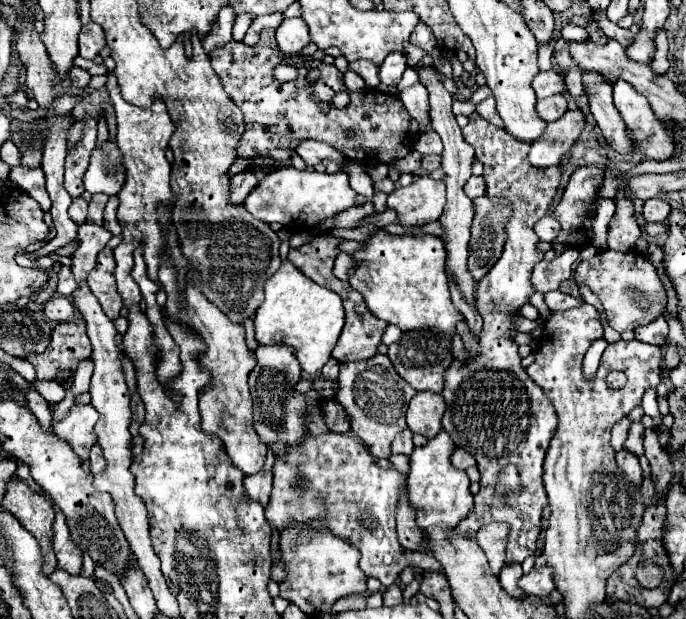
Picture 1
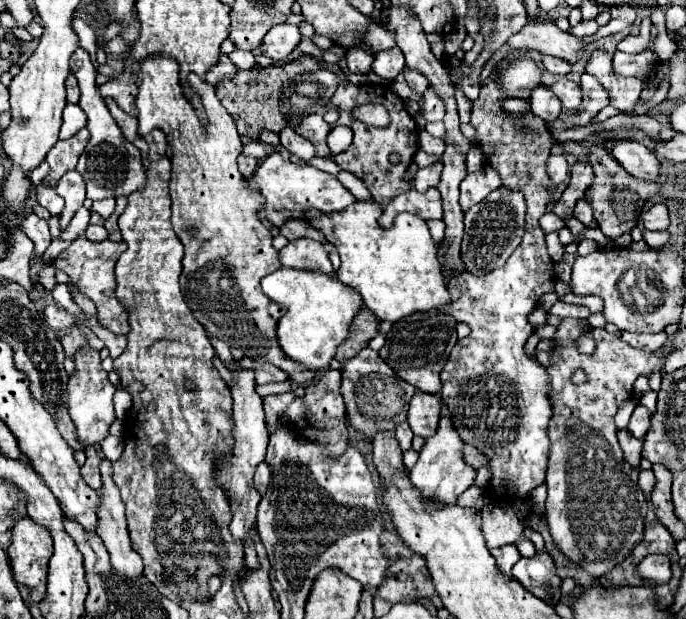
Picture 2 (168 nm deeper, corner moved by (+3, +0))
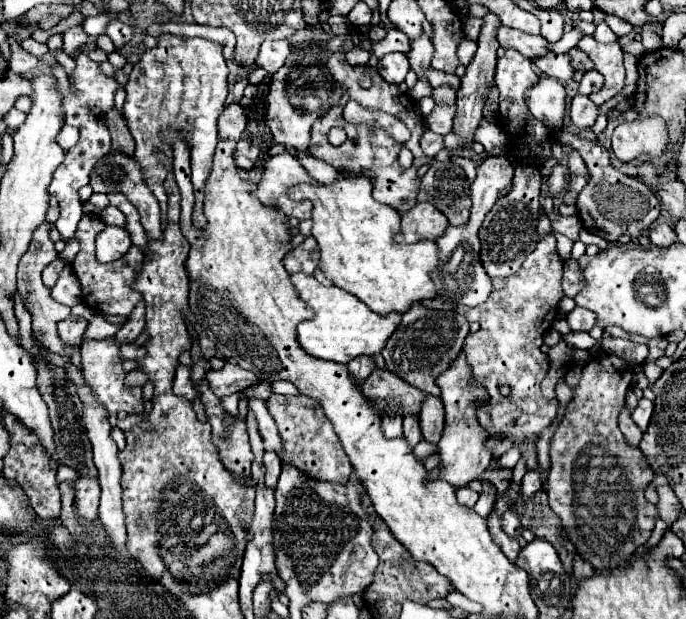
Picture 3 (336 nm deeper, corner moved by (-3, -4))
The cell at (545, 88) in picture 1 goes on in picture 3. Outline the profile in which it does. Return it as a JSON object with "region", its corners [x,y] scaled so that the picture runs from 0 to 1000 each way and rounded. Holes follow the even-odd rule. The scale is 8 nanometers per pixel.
{"region":[[[841,152],[832,165],[832,178],[829,178],[829,187],[832,187],[832,197],[841,204],[841,207],[859,207],[867,200],[870,187],[873,187],[873,174],[856,158],[856,155],[847,155]]]}

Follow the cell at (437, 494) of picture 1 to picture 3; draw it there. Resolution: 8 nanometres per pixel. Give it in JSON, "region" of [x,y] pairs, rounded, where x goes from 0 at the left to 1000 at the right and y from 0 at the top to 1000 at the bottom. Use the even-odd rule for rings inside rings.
{"region":[[[672,569],[663,585],[637,611],[637,620],[643,627],[643,646],[649,653],[649,669],[652,669],[652,691],[646,698],[646,708],[640,711],[640,737],[646,743],[646,756],[628,759],[631,772],[646,772],[663,788],[681,785],[687,775],[695,775],[698,766],[713,753],[719,733],[707,721],[710,711],[710,695],[701,691],[695,682],[695,649],[710,653],[713,640],[710,630],[701,620],[692,620],[687,614],[687,595],[678,582],[678,572]]]}

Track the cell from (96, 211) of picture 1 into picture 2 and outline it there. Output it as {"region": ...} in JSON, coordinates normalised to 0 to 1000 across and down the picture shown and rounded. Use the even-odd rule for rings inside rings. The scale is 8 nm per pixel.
{"region":[[[156,320],[156,323],[141,323],[136,326],[136,342],[141,342],[147,352],[159,352],[168,339],[168,323],[165,320]]]}

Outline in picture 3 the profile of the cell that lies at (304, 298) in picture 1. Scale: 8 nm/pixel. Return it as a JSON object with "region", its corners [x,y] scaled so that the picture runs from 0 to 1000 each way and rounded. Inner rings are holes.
{"region":[[[427,443],[424,446],[436,478],[442,488],[448,488],[459,501],[459,517],[436,523],[436,556],[462,578],[474,578],[483,585],[506,588],[520,575],[547,575],[561,562],[564,546],[570,536],[582,527],[585,507],[570,504],[564,511],[547,507],[535,491],[529,491],[523,481],[509,475],[506,468],[497,468],[491,462],[471,462],[462,456],[459,446],[448,443]]]}

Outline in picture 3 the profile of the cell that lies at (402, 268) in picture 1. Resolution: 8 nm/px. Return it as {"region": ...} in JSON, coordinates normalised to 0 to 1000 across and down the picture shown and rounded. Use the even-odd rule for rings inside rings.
{"region":[[[494,281],[485,297],[433,297],[421,304],[424,323],[453,323],[456,326],[456,381],[465,391],[468,404],[468,436],[471,443],[494,465],[512,472],[523,485],[529,485],[544,504],[587,507],[593,498],[608,491],[617,481],[634,478],[634,462],[628,459],[625,439],[637,426],[637,397],[628,388],[617,388],[608,394],[579,394],[573,381],[582,372],[582,342],[544,323],[541,317],[544,297],[535,281]]]}

